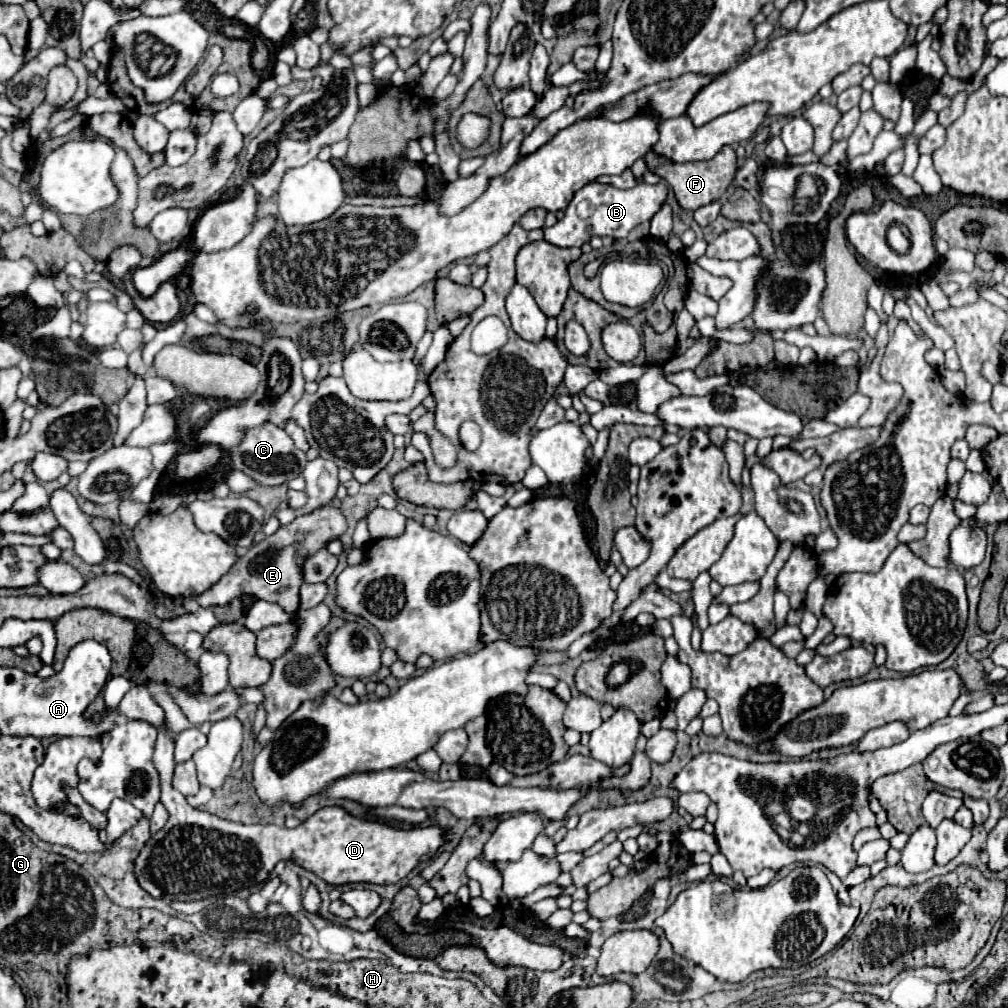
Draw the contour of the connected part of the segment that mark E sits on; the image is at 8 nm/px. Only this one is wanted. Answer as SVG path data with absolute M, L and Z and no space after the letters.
M321 507L309 515L297 517L289 525L279 527L279 531L261 543L249 547L249 551L237 559L229 573L209 591L199 597L193 597L203 607L227 605L231 599L241 594L259 597L276 603L287 613L299 613L299 587L303 585L303 557L315 553L315 549L327 547L329 541L341 537L347 531L347 521L337 507Z

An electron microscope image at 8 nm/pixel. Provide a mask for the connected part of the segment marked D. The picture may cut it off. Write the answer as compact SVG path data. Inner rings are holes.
M133 685L125 693L125 697L121 699L117 709L127 719L147 721L149 725L153 725L157 729L157 747L155 747L153 761L155 761L155 767L161 775L163 793L161 793L160 802L167 807L171 817L169 817L167 825L149 839L149 843L143 847L143 851L139 853L139 857L135 861L135 875L137 875L141 887L147 893L151 893L153 897L165 897L167 901L195 901L195 899L215 897L217 893L229 895L233 891L263 883L269 877L275 863L281 859L295 861L297 865L315 873L317 877L321 877L329 885L345 885L345 883L389 885L389 883L397 883L399 879L403 879L419 863L429 861L439 851L439 847L445 845L445 839L443 839L445 829L441 829L439 825L413 827L407 831L407 829L391 827L387 823L353 817L347 809L343 809L339 805L319 809L315 815L311 815L307 821L303 821L295 829L285 829L285 827L277 827L277 825L243 825L243 823L219 819L217 815L211 815L207 811L193 809L193 807L189 807L187 799L177 789L171 787L171 775L173 775L173 767L175 767L175 759L173 759L175 735L167 727L165 713L163 713L163 709L159 709L159 705L155 705L155 699L149 695L147 687Z

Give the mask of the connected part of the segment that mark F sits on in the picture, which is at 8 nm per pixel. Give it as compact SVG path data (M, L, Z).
M723 147L709 161L693 161L693 163L667 161L665 165L659 165L659 167L657 167L657 155L653 151L649 151L645 155L645 163L647 163L649 171L653 171L655 175L659 175L661 179L667 181L667 185L673 189L681 209L687 209L687 211L695 211L703 205L709 205L709 203L721 199L725 195L727 187L731 185L731 181L735 179L735 171L737 171L737 157L735 157L733 147Z

